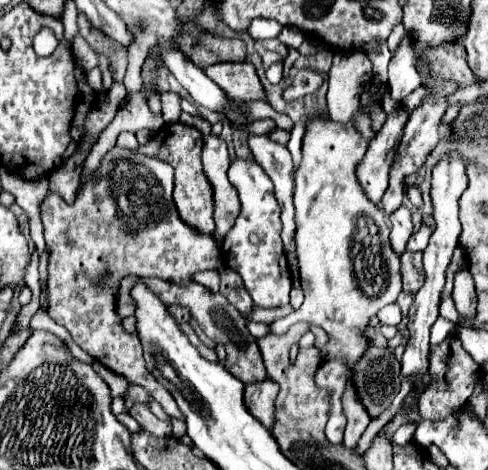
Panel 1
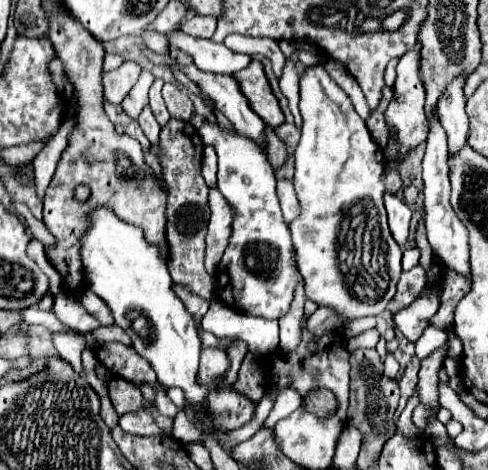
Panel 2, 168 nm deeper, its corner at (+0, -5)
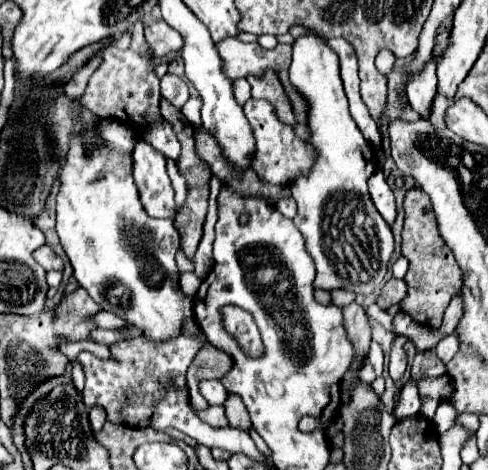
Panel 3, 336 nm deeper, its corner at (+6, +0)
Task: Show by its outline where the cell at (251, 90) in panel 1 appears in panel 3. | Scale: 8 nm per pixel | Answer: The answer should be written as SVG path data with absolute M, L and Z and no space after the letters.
M265 70L263 76L247 76L247 82L251 84L251 96L257 100L269 100L275 108L275 114L285 124L295 124L291 104L283 92L283 86L273 70Z

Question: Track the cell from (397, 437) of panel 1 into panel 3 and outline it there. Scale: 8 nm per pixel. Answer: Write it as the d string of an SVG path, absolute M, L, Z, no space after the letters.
M449 376L419 380L417 388L419 388L419 394L421 394L423 398L433 398L433 400L437 400L437 402L451 398L451 378L449 378Z

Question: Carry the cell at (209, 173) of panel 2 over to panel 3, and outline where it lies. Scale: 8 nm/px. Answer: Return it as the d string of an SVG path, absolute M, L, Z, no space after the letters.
M217 176L211 178L211 194L209 194L209 210L207 210L207 218L205 218L205 226L203 226L203 238L199 242L199 250L195 254L195 274L199 280L203 280L211 268L211 248L213 248L213 224L217 222L217 192L221 188L221 180Z

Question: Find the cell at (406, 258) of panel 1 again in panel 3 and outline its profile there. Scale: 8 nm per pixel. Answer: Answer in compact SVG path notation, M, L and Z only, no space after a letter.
M391 278L385 282L385 286L381 288L381 296L377 300L377 306L387 310L391 308L393 304L399 304L403 300L403 296L407 296L407 284L405 280L397 280L397 278Z

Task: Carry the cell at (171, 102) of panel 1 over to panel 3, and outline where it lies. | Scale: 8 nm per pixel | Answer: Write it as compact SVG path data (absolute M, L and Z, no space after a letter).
M165 74L165 76L161 78L161 96L163 96L165 100L169 100L175 108L183 108L183 104L185 104L187 98L189 98L189 88L187 88L187 84L185 84L181 78L177 78L175 74Z

